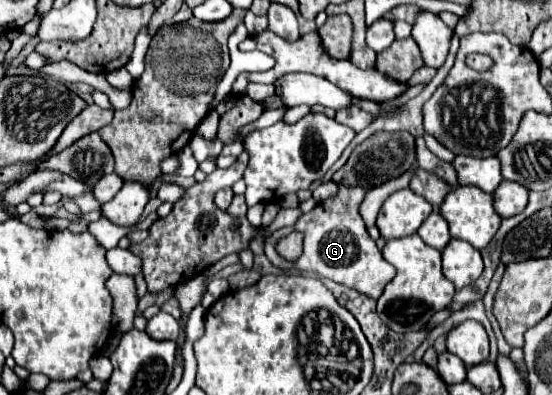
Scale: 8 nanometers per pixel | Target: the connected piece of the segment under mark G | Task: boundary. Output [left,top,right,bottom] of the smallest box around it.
[266,187,394,299]

